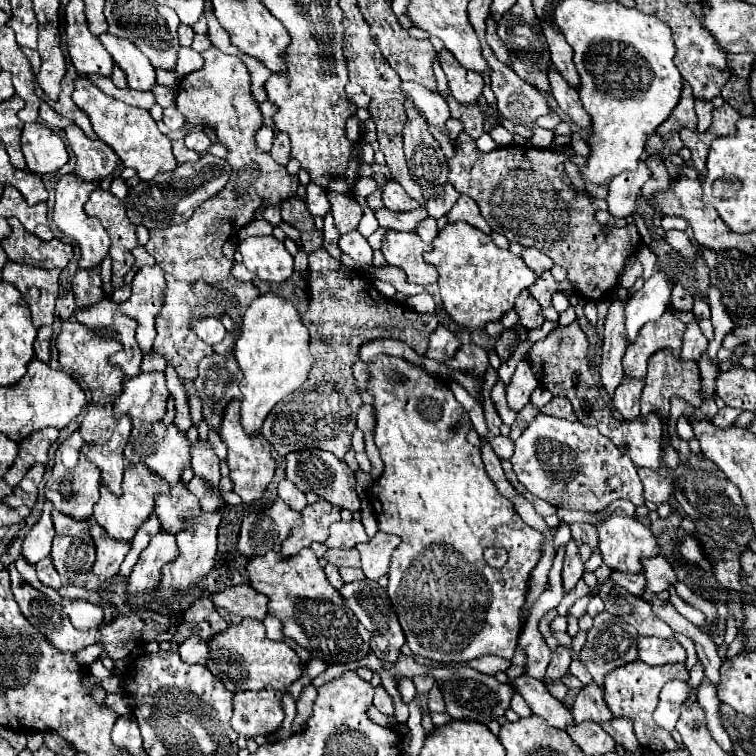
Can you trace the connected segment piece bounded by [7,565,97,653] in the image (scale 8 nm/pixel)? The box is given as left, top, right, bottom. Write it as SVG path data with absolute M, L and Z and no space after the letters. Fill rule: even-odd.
M9 565L7 569L9 569L9 575L11 575L11 589L13 589L13 595L15 595L15 601L17 601L19 609L21 609L21 613L27 617L27 621L29 621L45 639L49 639L49 643L51 643L55 649L59 649L61 653L65 653L65 651L67 651L67 653L75 653L75 651L79 651L79 649L95 643L95 639L97 639L97 629L77 631L77 629L71 625L69 617L63 613L63 609L61 609L59 605L55 605L47 595L43 595L41 591L33 589L29 583L25 583L25 581L21 579L19 571L15 569L15 565Z

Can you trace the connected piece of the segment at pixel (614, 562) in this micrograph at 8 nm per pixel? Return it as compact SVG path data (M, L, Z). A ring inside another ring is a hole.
M621 509L615 511L613 515L603 517L603 523L597 525L597 533L599 533L599 549L603 553L603 563L615 571L643 573L641 561L659 555L659 545L657 545L655 535L651 533L651 529L647 525L643 525L639 519L627 517Z

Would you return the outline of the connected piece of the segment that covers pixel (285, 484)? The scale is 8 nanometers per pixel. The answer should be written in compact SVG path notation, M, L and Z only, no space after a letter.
M281 481L279 483L279 497L291 507L291 509L295 509L295 511L303 511L305 507L307 507L307 499L305 499L305 493L303 491L299 491L291 481Z

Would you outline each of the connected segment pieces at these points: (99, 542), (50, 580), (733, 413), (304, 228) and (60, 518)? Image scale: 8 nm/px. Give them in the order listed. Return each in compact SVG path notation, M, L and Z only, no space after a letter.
M91 525L89 533L97 551L91 573L99 579L111 579L113 575L117 575L117 569L125 559L125 553L129 551L129 543L109 541L109 537L105 537L105 531L99 525Z
M49 557L45 561L39 561L35 565L35 571L37 571L37 577L43 585L47 587L53 587L53 589L61 589L61 579L59 579L59 573L53 569L53 563L49 561Z
M723 407L717 411L717 415L713 417L713 423L721 429L727 429L729 425L733 425L733 421L739 417L739 409L729 409L729 407Z
M293 197L293 201L285 201L285 205L281 207L281 217L285 223L289 223L291 227L295 227L301 233L313 233L315 231L313 217L307 211L307 205L299 197Z
M55 509L51 513L51 517L53 517L53 527L55 527L57 535L77 535L77 533L83 533L83 531L89 529L85 525L85 521L73 521L71 517L65 517L63 513L57 513Z

